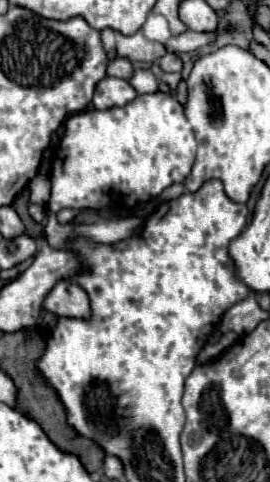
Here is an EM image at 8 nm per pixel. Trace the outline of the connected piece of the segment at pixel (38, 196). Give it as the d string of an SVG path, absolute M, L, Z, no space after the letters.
M37 175L35 179L31 179L29 183L29 191L31 191L31 199L29 203L37 203L37 205L45 205L49 201L49 193L51 193L51 183L47 177Z

